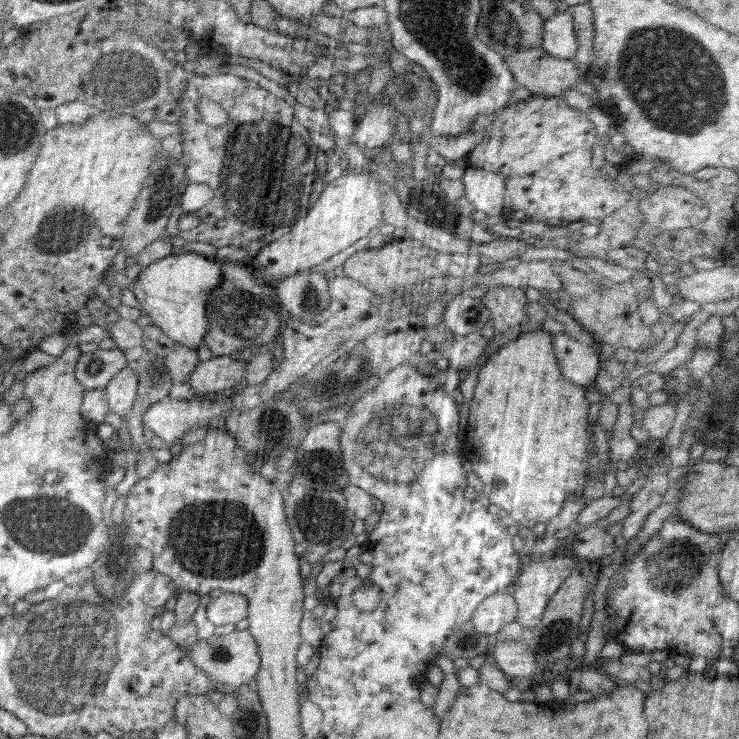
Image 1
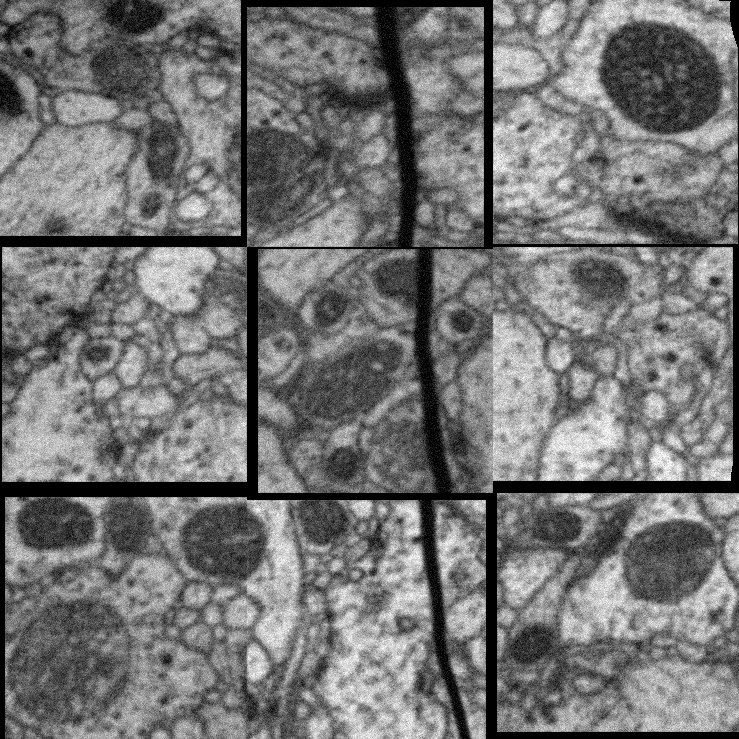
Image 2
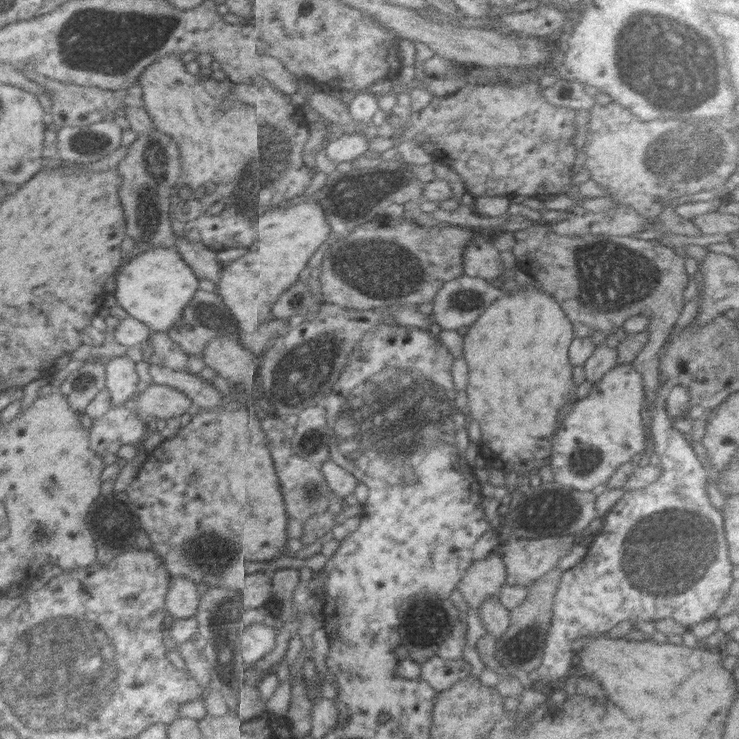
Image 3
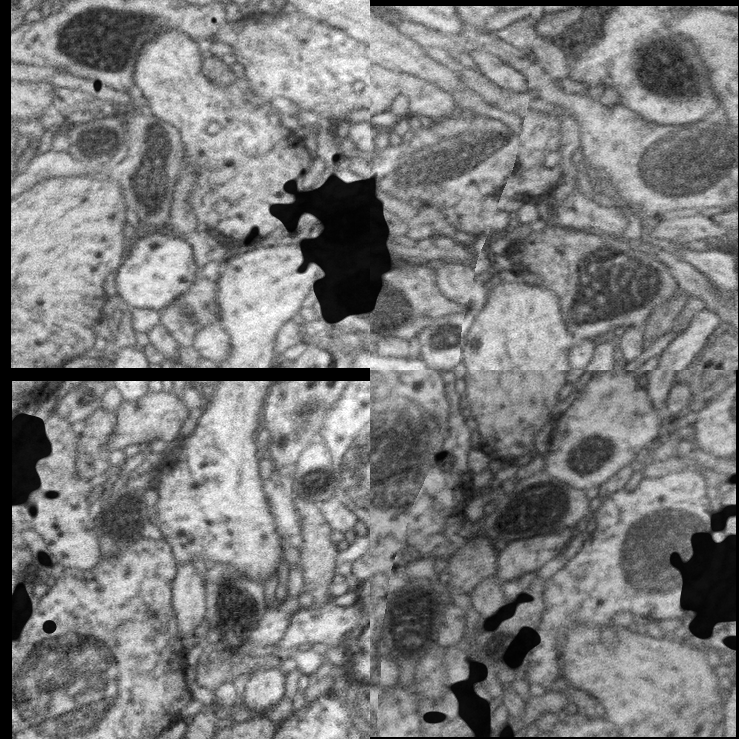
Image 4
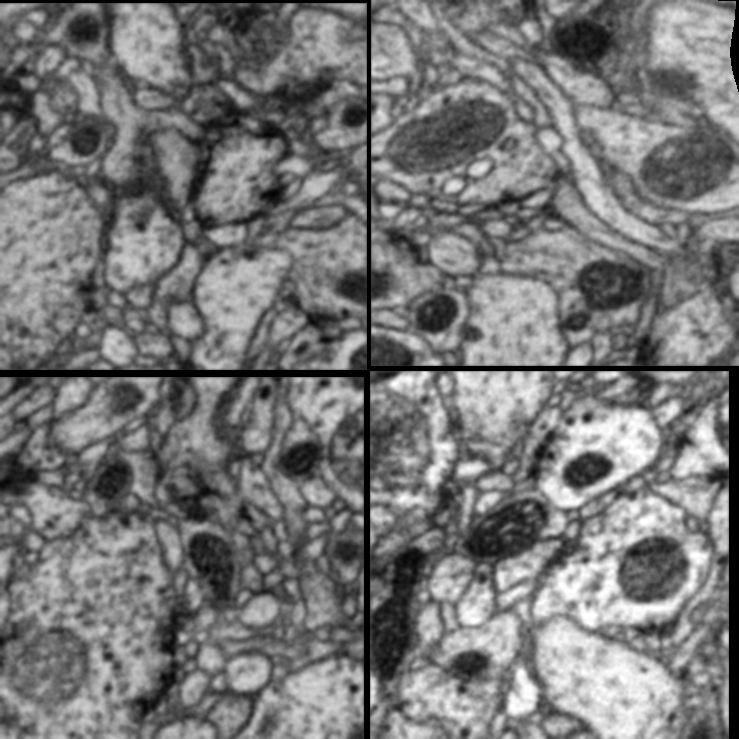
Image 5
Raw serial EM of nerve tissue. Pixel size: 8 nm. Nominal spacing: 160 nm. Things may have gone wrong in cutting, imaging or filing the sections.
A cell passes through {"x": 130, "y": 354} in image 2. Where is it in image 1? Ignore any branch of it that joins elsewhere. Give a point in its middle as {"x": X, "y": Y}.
{"x": 122, "y": 390}

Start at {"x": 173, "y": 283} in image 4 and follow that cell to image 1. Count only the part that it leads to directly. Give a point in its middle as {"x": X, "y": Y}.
{"x": 175, "y": 291}

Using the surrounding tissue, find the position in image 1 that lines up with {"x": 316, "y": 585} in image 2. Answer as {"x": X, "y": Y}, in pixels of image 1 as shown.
{"x": 310, "y": 580}

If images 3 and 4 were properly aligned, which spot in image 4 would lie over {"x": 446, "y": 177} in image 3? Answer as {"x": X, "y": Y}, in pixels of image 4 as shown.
{"x": 442, "y": 213}

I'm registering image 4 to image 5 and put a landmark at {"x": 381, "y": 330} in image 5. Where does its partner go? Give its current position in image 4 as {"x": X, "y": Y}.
{"x": 376, "y": 354}

